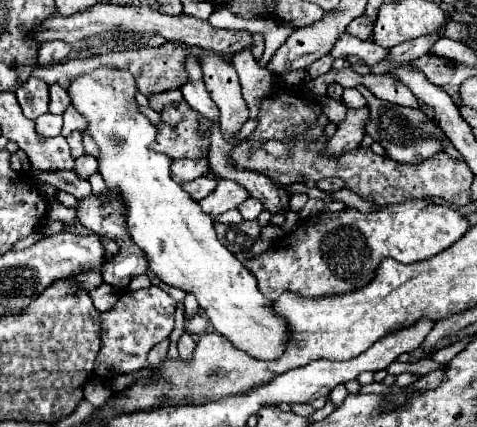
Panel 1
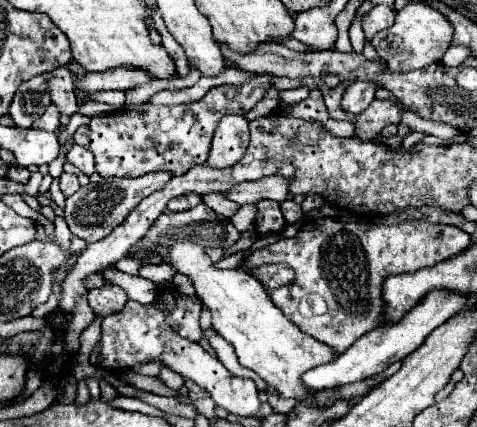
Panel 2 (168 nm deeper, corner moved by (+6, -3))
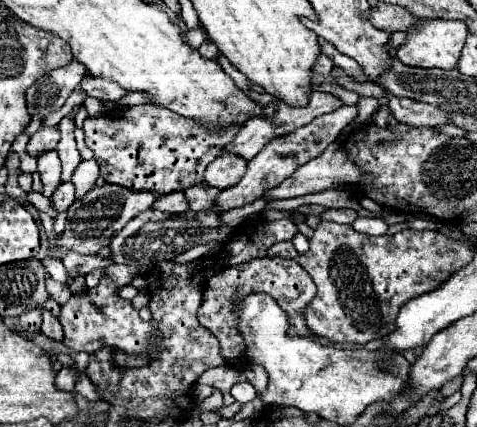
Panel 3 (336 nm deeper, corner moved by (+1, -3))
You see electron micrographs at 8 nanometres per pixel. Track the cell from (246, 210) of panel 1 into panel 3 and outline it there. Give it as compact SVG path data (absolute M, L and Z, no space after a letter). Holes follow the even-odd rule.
M195 185L185 191L185 197L189 199L191 209L209 209L213 207L213 201L219 197L219 189L209 185Z

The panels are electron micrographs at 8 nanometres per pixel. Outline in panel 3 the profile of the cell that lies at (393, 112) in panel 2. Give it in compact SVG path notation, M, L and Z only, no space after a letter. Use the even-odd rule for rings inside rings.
M389 97L387 107L399 123L405 123L409 127L433 127L447 123L443 111L437 111L435 107L405 97Z

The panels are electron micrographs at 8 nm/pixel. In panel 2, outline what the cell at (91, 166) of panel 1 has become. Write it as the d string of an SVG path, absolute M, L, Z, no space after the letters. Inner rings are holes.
M62 173L60 175L60 191L64 193L64 197L70 197L72 193L78 191L78 177L70 175L70 173Z

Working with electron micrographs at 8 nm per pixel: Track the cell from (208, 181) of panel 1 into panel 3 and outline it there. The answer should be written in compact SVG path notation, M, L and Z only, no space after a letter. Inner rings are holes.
M175 191L175 193L169 193L169 195L161 195L153 203L153 207L159 209L159 211L163 211L163 213L171 213L171 215L189 211L189 203L187 203L187 197L183 195L183 191Z

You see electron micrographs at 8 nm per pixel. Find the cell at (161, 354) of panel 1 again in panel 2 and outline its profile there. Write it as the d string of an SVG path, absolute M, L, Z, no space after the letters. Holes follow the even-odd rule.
M162 367L158 378L168 387L174 390L179 390L184 385L184 377L178 373L174 373L168 367Z

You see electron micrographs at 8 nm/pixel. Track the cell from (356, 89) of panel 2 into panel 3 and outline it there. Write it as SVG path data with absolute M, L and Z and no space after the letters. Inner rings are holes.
M341 105L337 111L331 111L331 113L325 113L317 119L313 119L313 123L293 131L293 133L287 133L287 135L281 135L277 139L271 139L267 143L265 149L261 149L247 165L247 173L243 175L243 179L235 185L235 187L229 187L229 189L223 189L219 193L219 213L221 211L229 211L233 207L243 207L255 199L259 199L267 189L271 187L277 187L285 177L289 177L297 167L301 167L305 161L321 155L321 151L325 151L325 147L329 143L333 143L337 139L337 135L341 133L341 129L345 125L349 125L353 119L357 117L357 105Z

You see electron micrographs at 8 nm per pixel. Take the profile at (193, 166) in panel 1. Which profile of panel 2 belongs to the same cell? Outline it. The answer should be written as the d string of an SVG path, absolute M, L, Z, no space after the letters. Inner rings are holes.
M156 171L148 173L142 177L108 177L102 179L100 183L88 183L86 187L80 187L74 195L66 199L66 209L64 209L64 219L70 227L72 233L110 233L114 227L118 227L128 213L150 193L162 189L168 181L172 179L170 173ZM86 217L96 217L94 225L86 225Z

